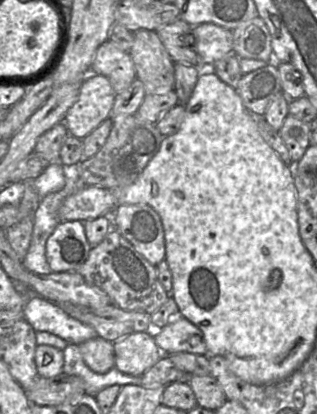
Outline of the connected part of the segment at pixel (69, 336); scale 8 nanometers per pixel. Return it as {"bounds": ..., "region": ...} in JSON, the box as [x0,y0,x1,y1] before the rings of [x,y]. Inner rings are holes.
{"bounds":[23,295,98,345],"region":[[[38,295],[27,297],[23,315],[35,331],[49,332],[67,343],[79,345],[98,336],[94,328],[71,317],[58,304]]]}

